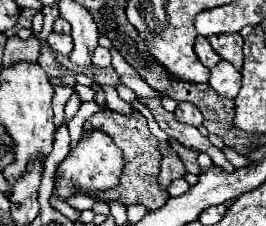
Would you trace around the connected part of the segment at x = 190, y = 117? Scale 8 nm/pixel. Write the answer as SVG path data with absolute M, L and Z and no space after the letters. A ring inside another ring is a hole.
M179 103L175 109L175 117L177 117L177 121L183 121L183 123L189 123L195 127L199 127L203 123L203 115L193 103Z

